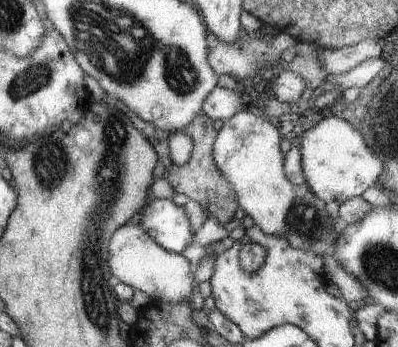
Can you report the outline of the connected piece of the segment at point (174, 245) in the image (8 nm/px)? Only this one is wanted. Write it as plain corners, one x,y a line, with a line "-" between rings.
154,198
146,203
143,207
143,218
139,224
167,251
181,254
189,245
193,246
193,236
196,232
191,228
192,224
185,212
185,206
177,206
171,198

